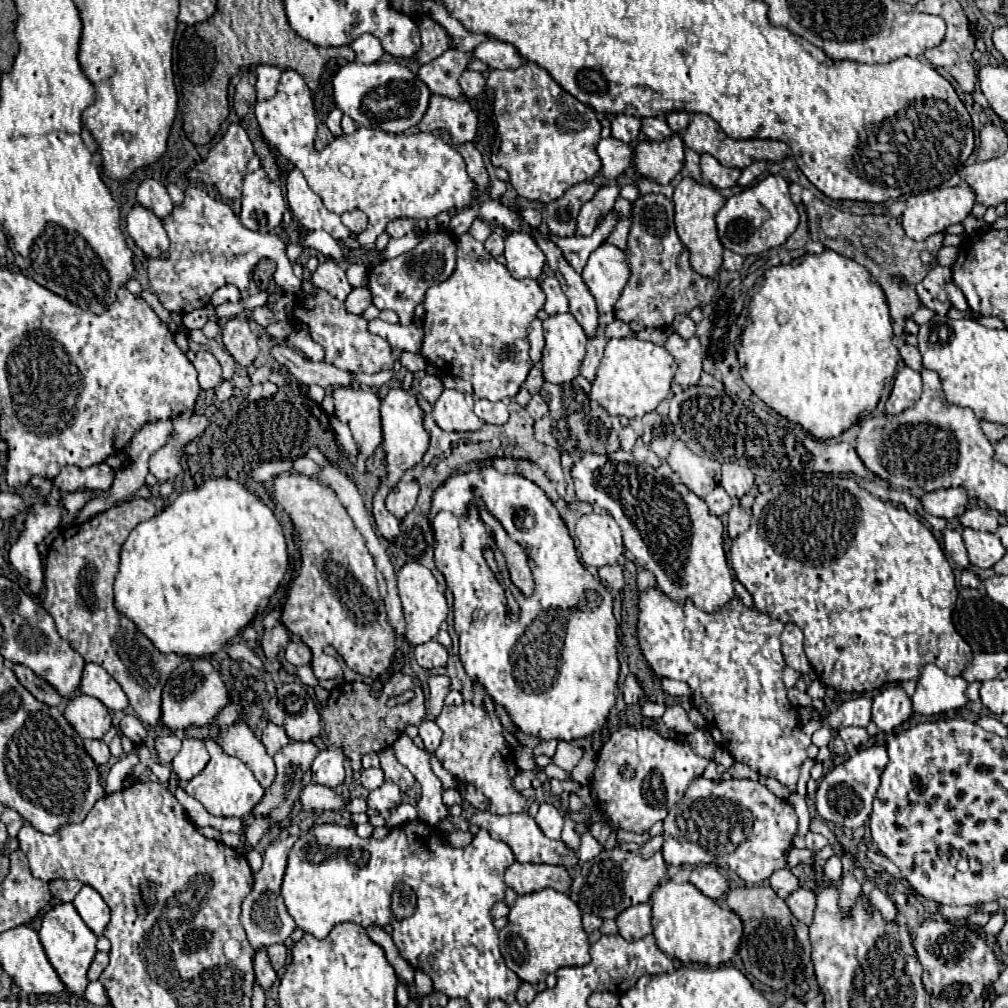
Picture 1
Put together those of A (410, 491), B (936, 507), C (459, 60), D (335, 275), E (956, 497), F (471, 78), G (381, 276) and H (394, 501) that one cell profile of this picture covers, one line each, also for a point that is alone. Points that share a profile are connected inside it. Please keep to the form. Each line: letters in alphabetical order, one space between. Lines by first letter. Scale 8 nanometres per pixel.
A H
B E
C
D
F
G

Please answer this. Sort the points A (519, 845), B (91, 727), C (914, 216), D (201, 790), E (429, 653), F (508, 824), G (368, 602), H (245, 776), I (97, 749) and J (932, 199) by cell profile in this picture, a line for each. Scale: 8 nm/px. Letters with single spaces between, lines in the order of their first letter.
A F
B
C J
D H
E
G
I

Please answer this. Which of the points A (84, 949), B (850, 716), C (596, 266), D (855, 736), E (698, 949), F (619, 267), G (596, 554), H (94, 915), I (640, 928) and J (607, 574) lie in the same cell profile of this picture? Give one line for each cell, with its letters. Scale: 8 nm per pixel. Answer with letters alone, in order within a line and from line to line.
A
B
C F
D
E
G
H
I
J

